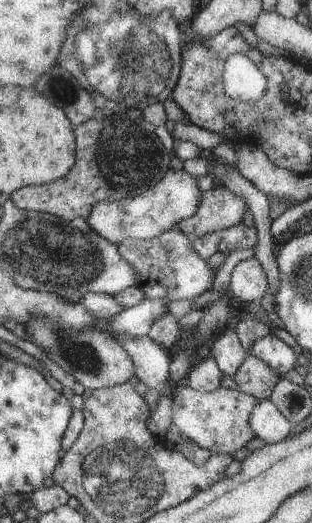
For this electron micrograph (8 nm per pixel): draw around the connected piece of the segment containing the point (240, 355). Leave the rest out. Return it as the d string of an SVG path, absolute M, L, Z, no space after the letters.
M231 325L222 329L218 336L214 336L210 355L224 375L232 375L238 369L246 353Z

